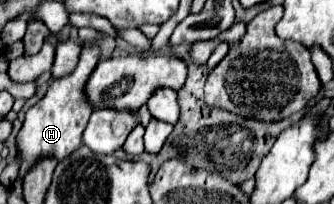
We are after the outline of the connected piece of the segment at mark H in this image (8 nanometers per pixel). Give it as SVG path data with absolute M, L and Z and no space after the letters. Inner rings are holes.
M83 45L81 47L81 55L79 55L79 63L73 69L73 73L61 77L61 79L53 79L49 83L47 93L43 95L43 99L39 99L25 115L25 123L17 135L17 147L21 153L21 169L19 173L25 175L25 171L41 157L45 155L53 155L55 159L61 161L61 157L67 157L69 153L73 153L79 145L81 145L81 135L83 129L91 117L93 107L87 101L85 95L85 85L87 79L91 77L93 69L99 63L99 45Z

